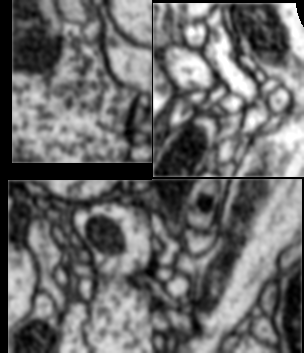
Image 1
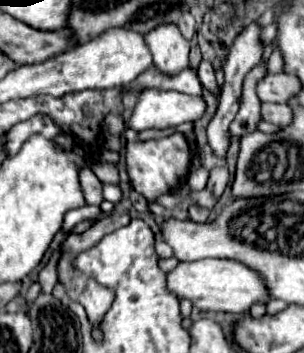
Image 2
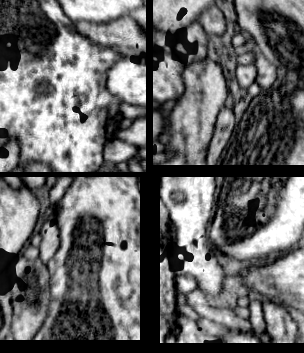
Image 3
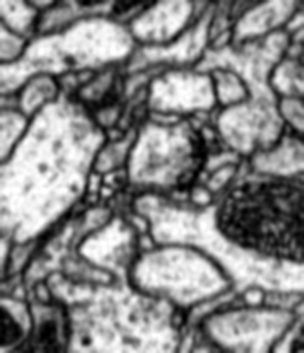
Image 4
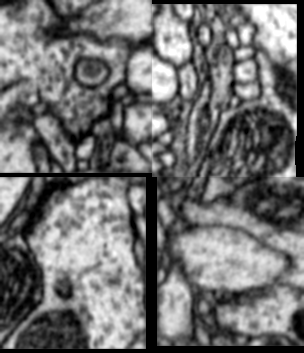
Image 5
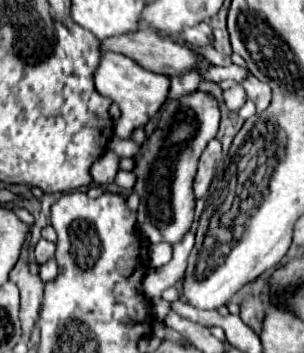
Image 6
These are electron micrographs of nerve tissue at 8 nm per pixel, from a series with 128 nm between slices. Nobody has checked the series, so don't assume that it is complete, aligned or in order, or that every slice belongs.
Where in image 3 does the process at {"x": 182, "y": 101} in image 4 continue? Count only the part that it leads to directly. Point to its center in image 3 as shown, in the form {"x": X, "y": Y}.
{"x": 141, "y": 82}

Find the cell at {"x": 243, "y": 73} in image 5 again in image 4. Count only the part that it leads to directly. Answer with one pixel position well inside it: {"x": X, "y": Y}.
{"x": 292, "y": 80}

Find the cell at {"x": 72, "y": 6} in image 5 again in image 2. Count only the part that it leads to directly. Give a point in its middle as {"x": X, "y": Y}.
{"x": 27, "y": 47}

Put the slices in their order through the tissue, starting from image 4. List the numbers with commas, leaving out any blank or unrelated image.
4, 2, 5, 3, 6, 1

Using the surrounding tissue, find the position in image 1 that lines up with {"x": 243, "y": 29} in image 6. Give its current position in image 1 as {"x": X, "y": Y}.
{"x": 247, "y": 30}

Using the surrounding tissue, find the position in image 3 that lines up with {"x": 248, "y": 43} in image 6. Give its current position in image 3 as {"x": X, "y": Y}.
{"x": 258, "y": 23}

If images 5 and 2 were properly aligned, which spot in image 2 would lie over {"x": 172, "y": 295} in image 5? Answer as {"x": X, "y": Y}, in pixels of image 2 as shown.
{"x": 202, "y": 320}

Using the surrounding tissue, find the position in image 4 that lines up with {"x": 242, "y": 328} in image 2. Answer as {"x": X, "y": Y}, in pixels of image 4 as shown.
{"x": 235, "y": 324}

